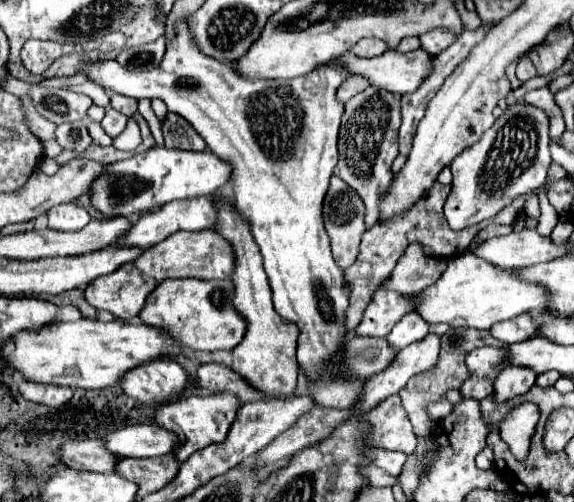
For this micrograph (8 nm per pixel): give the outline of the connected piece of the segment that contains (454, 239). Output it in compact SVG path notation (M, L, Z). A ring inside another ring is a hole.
M435 182L435 186L407 214L401 214L399 218L393 218L391 222L375 224L369 230L365 230L363 240L361 240L361 254L357 262L345 270L345 284L349 288L349 308L345 312L345 328L349 332L355 330L355 326L359 324L359 318L363 318L363 310L367 308L367 302L371 300L371 294L391 276L397 260L405 254L411 242L419 242L421 246L427 246L429 256L451 258L451 256L463 254L473 242L473 238L477 236L477 232L485 226L485 224L477 224L471 228L457 230L457 232L451 230L447 220L443 218L443 202L449 190L451 190L449 186Z

